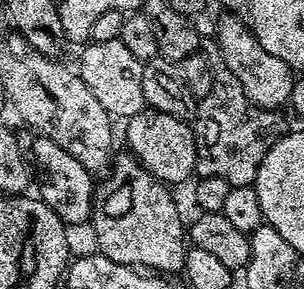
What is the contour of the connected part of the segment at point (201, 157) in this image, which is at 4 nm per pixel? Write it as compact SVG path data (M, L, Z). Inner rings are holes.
M204 38L201 50L209 57L215 80L213 89L209 89L205 98L198 100L195 109L195 166L200 176L221 177L229 181L232 187L252 186L261 169L261 161L265 161L269 149L285 134L283 119L279 116L282 114L258 107L249 99L245 89L241 89L241 81L229 73L229 65L225 65L225 57L221 57L221 49L215 44L214 38Z

